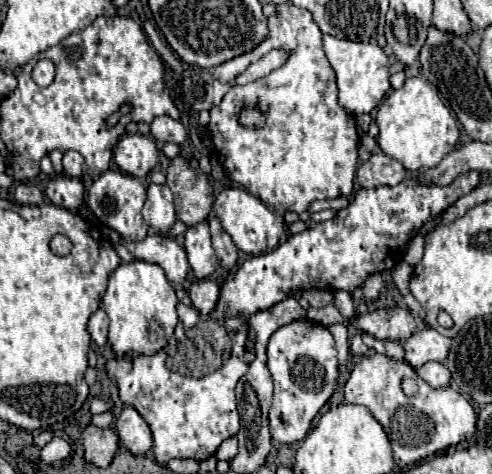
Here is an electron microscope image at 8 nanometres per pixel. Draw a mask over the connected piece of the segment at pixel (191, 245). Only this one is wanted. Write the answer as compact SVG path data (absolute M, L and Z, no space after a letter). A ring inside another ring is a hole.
M206 220L196 226L190 226L186 230L184 250L188 254L188 262L190 262L190 268L194 270L196 278L206 278L214 272L218 258L212 248L212 242L210 242L210 230L208 230Z

